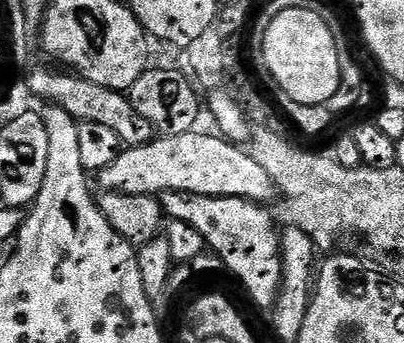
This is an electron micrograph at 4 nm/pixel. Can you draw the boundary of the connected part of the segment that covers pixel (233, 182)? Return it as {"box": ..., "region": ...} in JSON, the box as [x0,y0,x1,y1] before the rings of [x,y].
{"box":[98,130,277,206],"region":[[[192,130],[180,136],[165,136],[152,138],[147,144],[136,148],[124,147],[119,157],[109,166],[105,166],[103,172],[98,173],[100,189],[108,192],[120,192],[121,194],[137,194],[138,196],[158,197],[164,192],[188,192],[189,194],[201,194],[202,196],[232,196],[242,200],[251,200],[260,206],[270,205],[271,199],[276,199],[277,189],[273,178],[269,178],[268,172],[263,169],[261,162],[257,162],[251,156],[250,151],[243,152],[238,143],[232,142],[222,135],[206,136],[200,130]]]}

